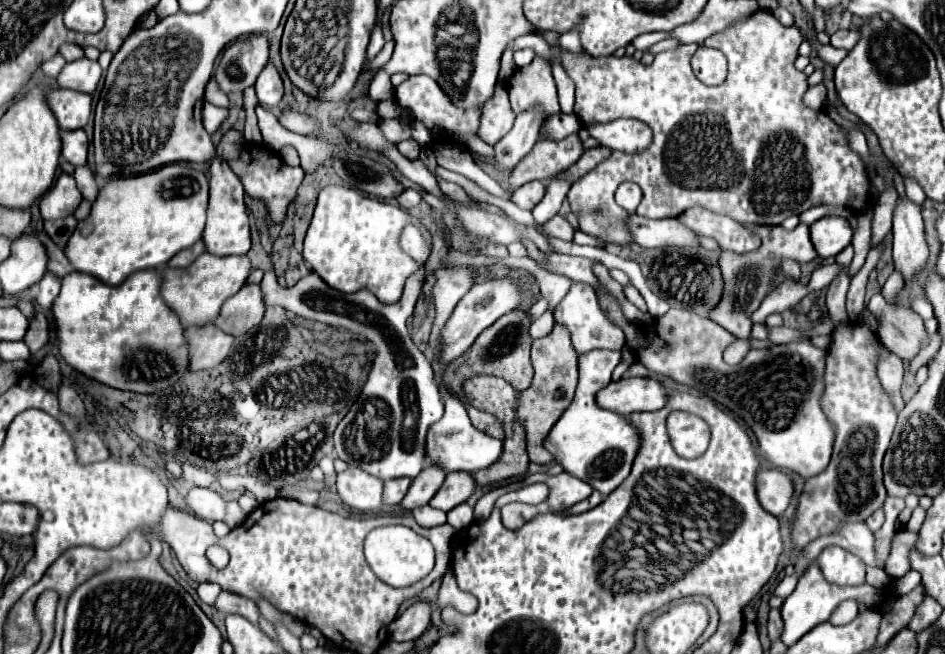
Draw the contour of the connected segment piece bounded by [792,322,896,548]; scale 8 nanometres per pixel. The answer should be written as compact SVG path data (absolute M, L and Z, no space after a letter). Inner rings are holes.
M860 322L832 332L822 408L828 420L836 424L836 442L828 468L806 480L792 530L796 548L804 548L820 536L838 532L842 524L866 522L866 518L882 508L886 500L882 458L896 426L896 410L876 376L876 354L882 348L884 346L878 342L876 334Z

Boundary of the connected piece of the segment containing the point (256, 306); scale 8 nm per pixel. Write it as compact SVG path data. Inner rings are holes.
M246 284L236 296L224 302L220 316L216 318L216 326L222 328L226 334L240 336L258 326L264 318L264 312L266 304L260 284Z

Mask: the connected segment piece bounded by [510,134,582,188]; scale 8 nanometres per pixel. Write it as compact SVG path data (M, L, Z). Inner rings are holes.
M572 134L558 142L538 142L524 160L512 170L510 188L520 188L532 180L550 181L580 158L582 141Z

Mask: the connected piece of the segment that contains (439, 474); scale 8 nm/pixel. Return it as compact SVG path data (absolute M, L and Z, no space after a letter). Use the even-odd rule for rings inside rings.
M428 464L420 472L420 476L416 476L412 480L412 486L402 500L402 506L410 512L418 506L428 504L432 500L432 496L440 490L440 484L444 484L444 478L446 478L444 468L440 468L438 464Z

